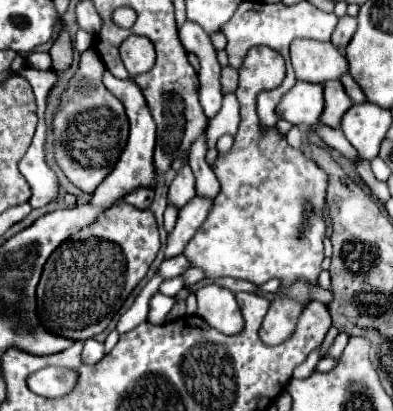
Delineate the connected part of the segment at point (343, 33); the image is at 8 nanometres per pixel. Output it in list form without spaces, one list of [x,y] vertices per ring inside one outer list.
[[[342,16],[342,18],[338,20],[338,26],[336,26],[334,34],[332,34],[332,42],[334,42],[336,46],[346,46],[348,40],[354,36],[354,32],[356,32],[356,18],[352,18],[352,16]]]

